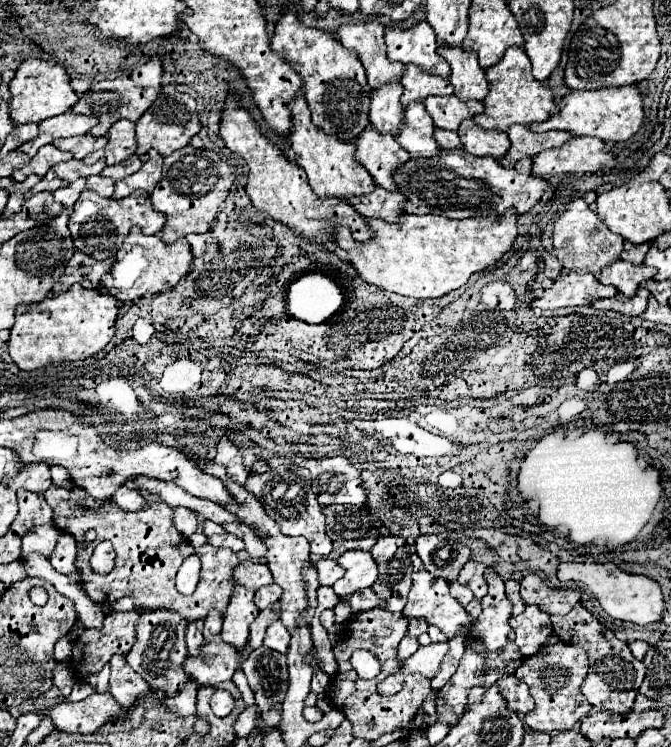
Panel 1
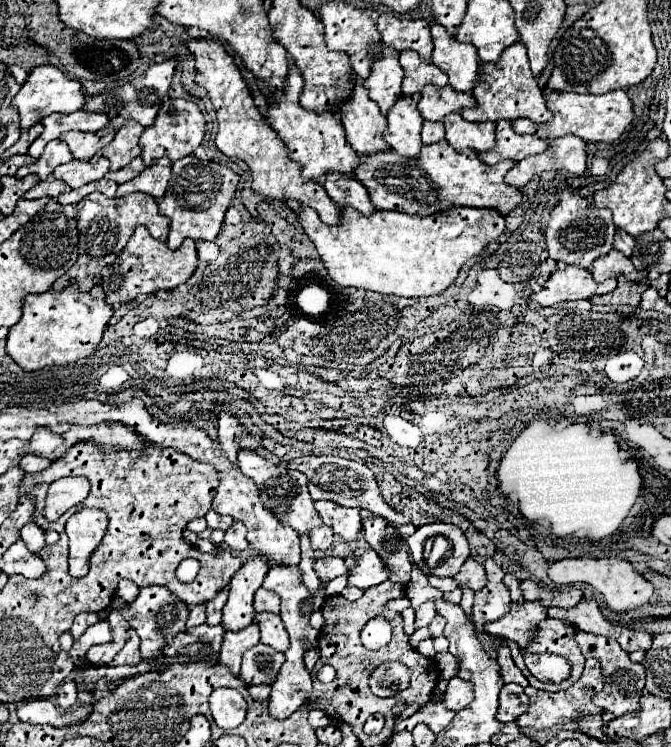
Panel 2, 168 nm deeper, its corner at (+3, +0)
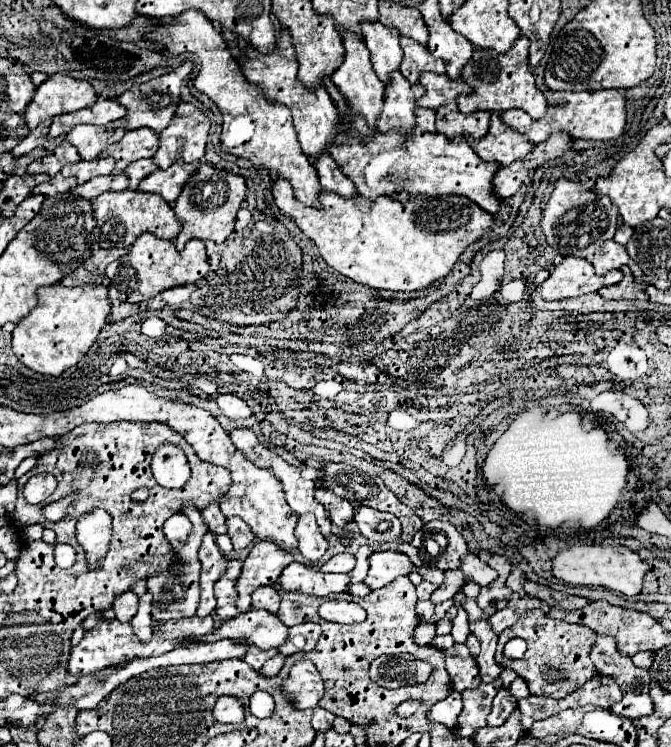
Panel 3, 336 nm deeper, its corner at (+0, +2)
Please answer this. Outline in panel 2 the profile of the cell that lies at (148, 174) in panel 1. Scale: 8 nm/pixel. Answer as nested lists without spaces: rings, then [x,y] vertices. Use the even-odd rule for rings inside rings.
[[[159,159],[155,165],[147,167],[139,177],[131,179],[129,183],[119,185],[117,195],[127,195],[127,193],[133,193],[133,191],[141,191],[141,193],[147,193],[151,197],[161,199],[165,195],[165,189],[167,189],[169,177],[171,177],[171,165],[173,163],[167,161],[167,159]]]

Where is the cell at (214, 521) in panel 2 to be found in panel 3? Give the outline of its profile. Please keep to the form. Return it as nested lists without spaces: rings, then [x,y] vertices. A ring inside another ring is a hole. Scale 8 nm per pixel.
[[[210,503],[210,505],[202,511],[202,517],[204,517],[204,521],[208,523],[208,527],[210,527],[212,533],[226,533],[226,529],[228,529],[226,517],[222,515],[218,503]]]

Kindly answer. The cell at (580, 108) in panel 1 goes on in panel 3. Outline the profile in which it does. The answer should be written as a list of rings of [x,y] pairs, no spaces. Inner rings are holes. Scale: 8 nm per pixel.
[[[618,89],[602,91],[546,91],[548,113],[542,119],[530,119],[522,109],[510,109],[502,113],[502,121],[518,133],[524,133],[532,143],[546,141],[552,133],[566,131],[574,139],[616,139],[622,135],[626,125],[626,99]]]

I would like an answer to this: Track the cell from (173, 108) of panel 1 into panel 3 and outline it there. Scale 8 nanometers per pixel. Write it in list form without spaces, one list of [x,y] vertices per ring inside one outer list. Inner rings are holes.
[[[180,103],[178,109],[176,109],[176,115],[170,121],[170,125],[160,133],[160,147],[158,147],[156,155],[152,157],[152,161],[160,169],[170,167],[178,159],[182,159],[184,163],[198,161],[204,155],[208,131],[210,131],[210,119],[198,107],[194,107],[192,103]]]

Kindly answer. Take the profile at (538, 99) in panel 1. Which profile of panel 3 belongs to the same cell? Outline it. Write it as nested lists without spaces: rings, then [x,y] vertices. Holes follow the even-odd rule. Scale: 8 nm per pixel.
[[[520,35],[520,39],[504,55],[490,51],[490,49],[488,51],[474,49],[472,59],[462,69],[462,79],[464,79],[464,83],[468,83],[474,89],[474,93],[458,97],[460,111],[470,115],[474,111],[504,113],[508,109],[522,109],[532,119],[542,119],[542,115],[546,115],[548,105],[546,105],[544,95],[540,93],[540,89],[534,83],[534,75],[532,75],[530,65],[528,65],[528,47],[530,47],[530,41],[524,35]]]

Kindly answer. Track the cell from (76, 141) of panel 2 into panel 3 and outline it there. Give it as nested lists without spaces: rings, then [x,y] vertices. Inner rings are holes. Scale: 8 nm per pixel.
[[[76,125],[68,135],[66,139],[78,149],[80,157],[90,161],[94,157],[98,157],[98,153],[116,143],[120,137],[124,135],[124,129],[118,129],[118,131],[110,131],[106,127],[96,127],[96,125]]]

